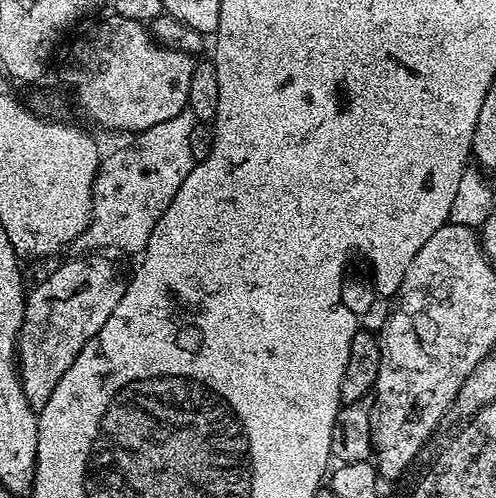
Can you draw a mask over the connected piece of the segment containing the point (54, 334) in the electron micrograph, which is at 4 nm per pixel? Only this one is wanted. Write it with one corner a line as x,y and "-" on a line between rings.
76,255
73,261
68,261
65,265
60,265
36,290
27,294
24,303
24,318
22,319
22,327
20,328
20,336
16,338
16,356
18,358
18,372
20,374
20,382
22,383
22,391
30,407
37,411
43,409
44,405
50,399
50,395
54,395
54,387
58,387
58,379
62,379
62,375
66,375
66,371
70,371
70,363
74,363
74,359
78,359
78,355
82,351
82,347
86,347
86,343
90,339
94,339
98,335
98,331
102,327
102,323
106,323
106,319
110,319
110,315
114,311
114,307
118,307
118,299
122,299
124,294
124,286
126,284
125,274
120,274
120,269
111,261
108,255

